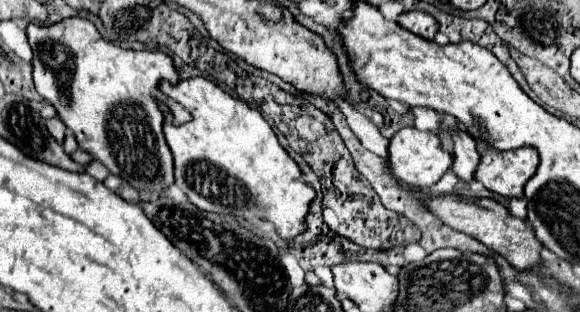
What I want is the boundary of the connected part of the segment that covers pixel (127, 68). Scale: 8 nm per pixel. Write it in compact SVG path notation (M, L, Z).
M68 18L68 20L62 20L62 22L54 24L54 26L50 26L50 28L40 26L40 24L30 24L30 26L28 26L28 42L30 42L32 50L34 50L34 84L36 84L36 92L56 108L58 118L74 132L74 136L76 136L76 140L78 140L78 144L80 144L82 150L86 150L88 154L92 154L92 156L94 156L96 160L100 160L112 174L120 176L124 182L128 182L128 184L130 184L132 188L136 188L138 192L144 190L144 192L158 192L158 194L162 194L168 186L174 184L172 152L170 152L170 148L168 148L168 144L166 144L166 140L164 140L164 132L162 132L164 112L160 110L158 104L166 104L172 112L176 112L178 124L186 124L186 122L190 122L192 118L190 118L190 114L188 114L184 108L180 108L180 104L176 104L176 102L172 102L170 98L166 98L166 96L160 92L160 88L158 88L158 84L160 84L162 80L168 80L170 84L178 84L178 72L176 72L176 68L174 68L174 64L172 64L172 58L170 58L168 54L164 54L164 52L160 52L160 50L140 50L140 52L136 52L136 50L118 48L118 46L114 46L114 44L102 40L102 36L98 34L96 26L94 26L90 20L86 20L86 18Z

